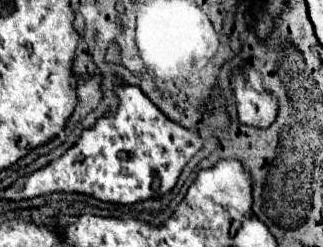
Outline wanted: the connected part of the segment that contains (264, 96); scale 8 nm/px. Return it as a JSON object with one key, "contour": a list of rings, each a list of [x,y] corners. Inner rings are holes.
{"contour":[[[243,66],[231,70],[231,92],[237,104],[237,118],[241,124],[251,126],[271,126],[279,112],[279,100],[273,92],[263,90],[257,92],[255,88],[247,88]]]}

